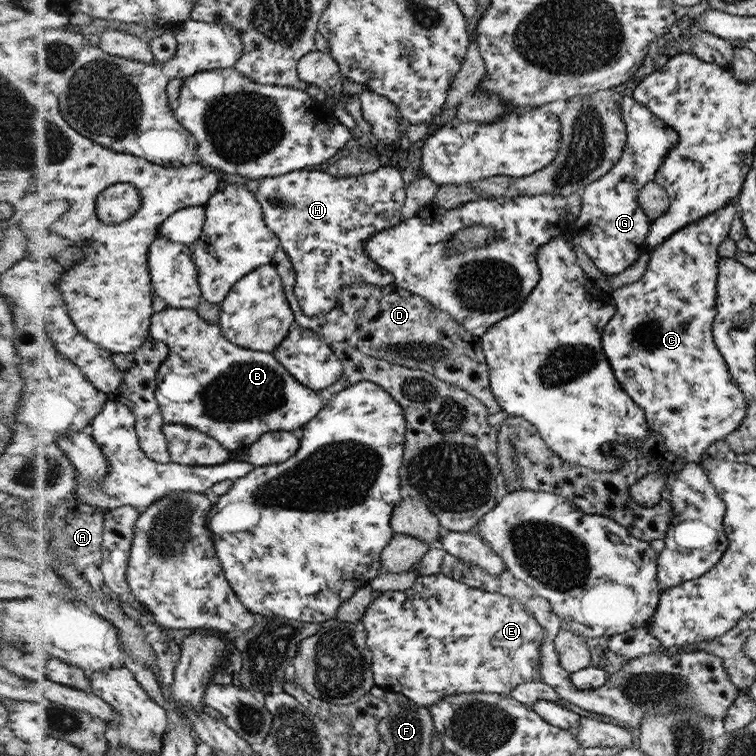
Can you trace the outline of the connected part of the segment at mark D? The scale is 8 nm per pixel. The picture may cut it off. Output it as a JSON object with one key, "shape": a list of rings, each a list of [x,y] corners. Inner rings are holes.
{"shape":[[[282,247],[275,256],[274,264],[283,275],[287,299],[294,311],[297,326],[314,332],[326,343],[343,342],[362,354],[428,371],[436,378],[475,395],[491,414],[503,410],[491,390],[490,366],[483,353],[480,337],[460,328],[447,312],[394,283],[384,287],[360,283],[344,287],[339,292],[339,304],[330,313],[320,317],[306,315],[295,295],[298,279],[294,263]]]}

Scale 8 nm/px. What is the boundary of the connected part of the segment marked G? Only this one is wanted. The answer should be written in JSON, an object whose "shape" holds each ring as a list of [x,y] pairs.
{"shape":[[[625,92],[624,118],[628,118],[627,142],[628,150],[624,150],[624,158],[620,157],[618,164],[614,166],[604,177],[598,181],[591,182],[581,193],[581,213],[574,219],[569,227],[569,233],[578,244],[586,251],[591,261],[598,267],[604,276],[614,276],[626,270],[634,264],[634,261],[647,249],[647,236],[651,232],[650,220],[647,213],[640,208],[638,196],[639,190],[654,180],[656,171],[663,164],[665,158],[670,154],[674,146],[680,142],[678,131],[668,126],[662,118],[652,114],[648,107],[637,99],[632,98],[629,92]]]}

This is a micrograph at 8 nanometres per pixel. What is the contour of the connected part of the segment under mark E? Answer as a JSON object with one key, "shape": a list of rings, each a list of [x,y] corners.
{"shape":[[[434,573],[426,576],[420,575],[415,578],[412,588],[405,591],[386,591],[374,599],[367,607],[360,620],[360,626],[367,632],[366,645],[372,653],[371,670],[374,672],[375,684],[383,687],[385,691],[394,691],[404,694],[416,704],[428,707],[436,704],[444,697],[458,693],[486,693],[509,695],[524,682],[540,680],[539,666],[542,660],[542,646],[546,638],[546,632],[540,627],[538,620],[532,611],[523,605],[518,599],[510,598],[508,595],[493,593],[469,587],[467,583],[450,578],[448,575]]]}

